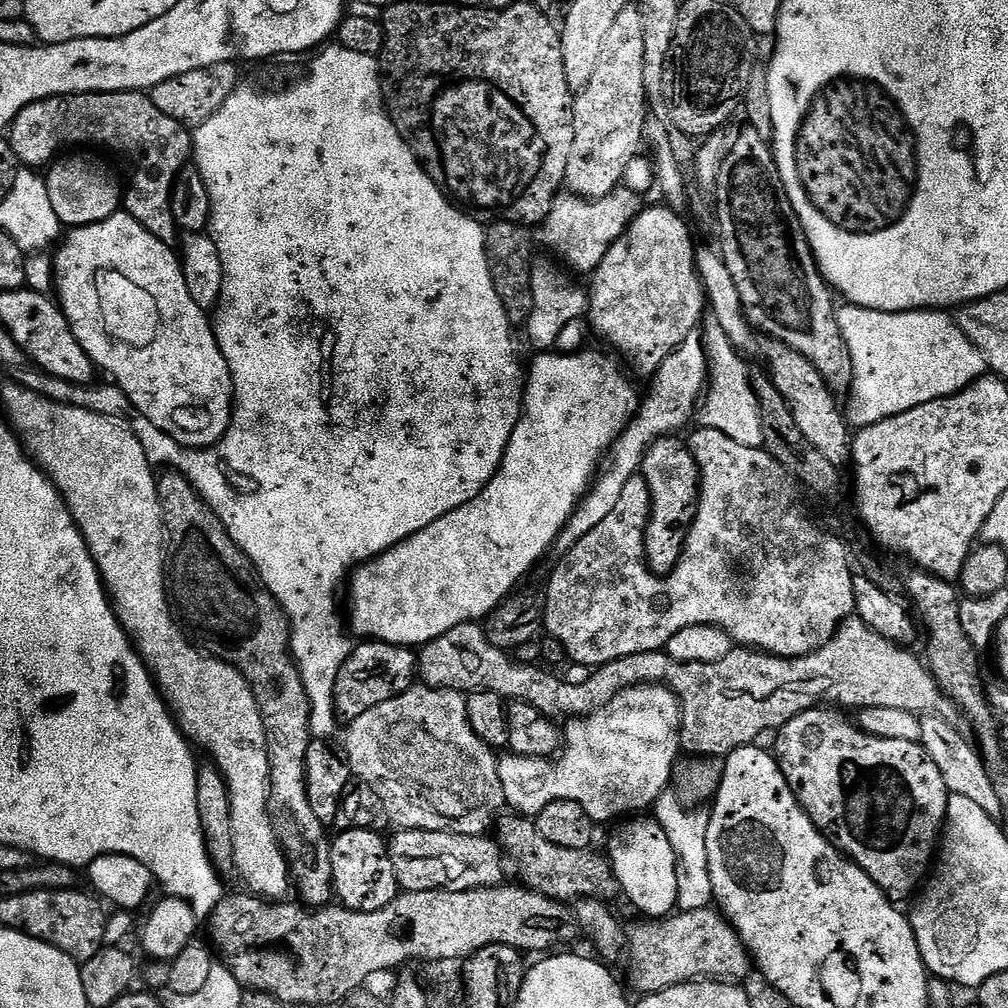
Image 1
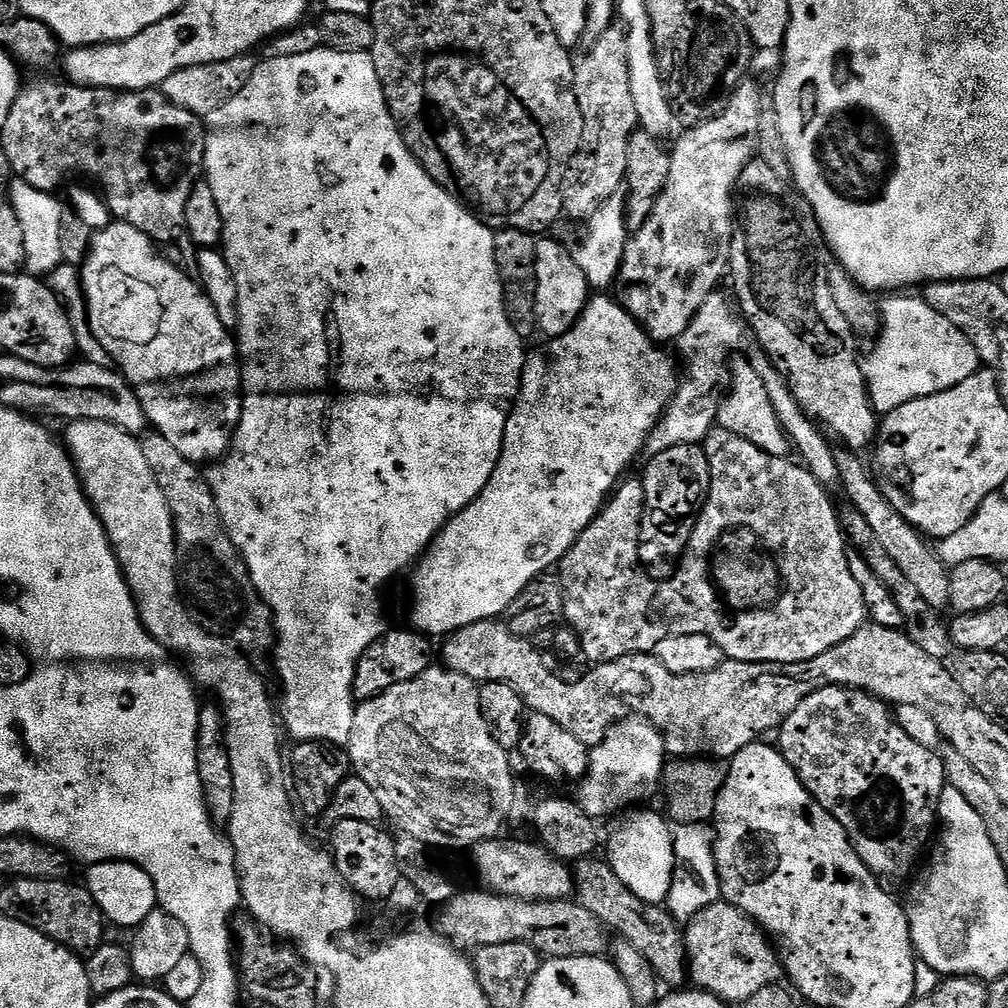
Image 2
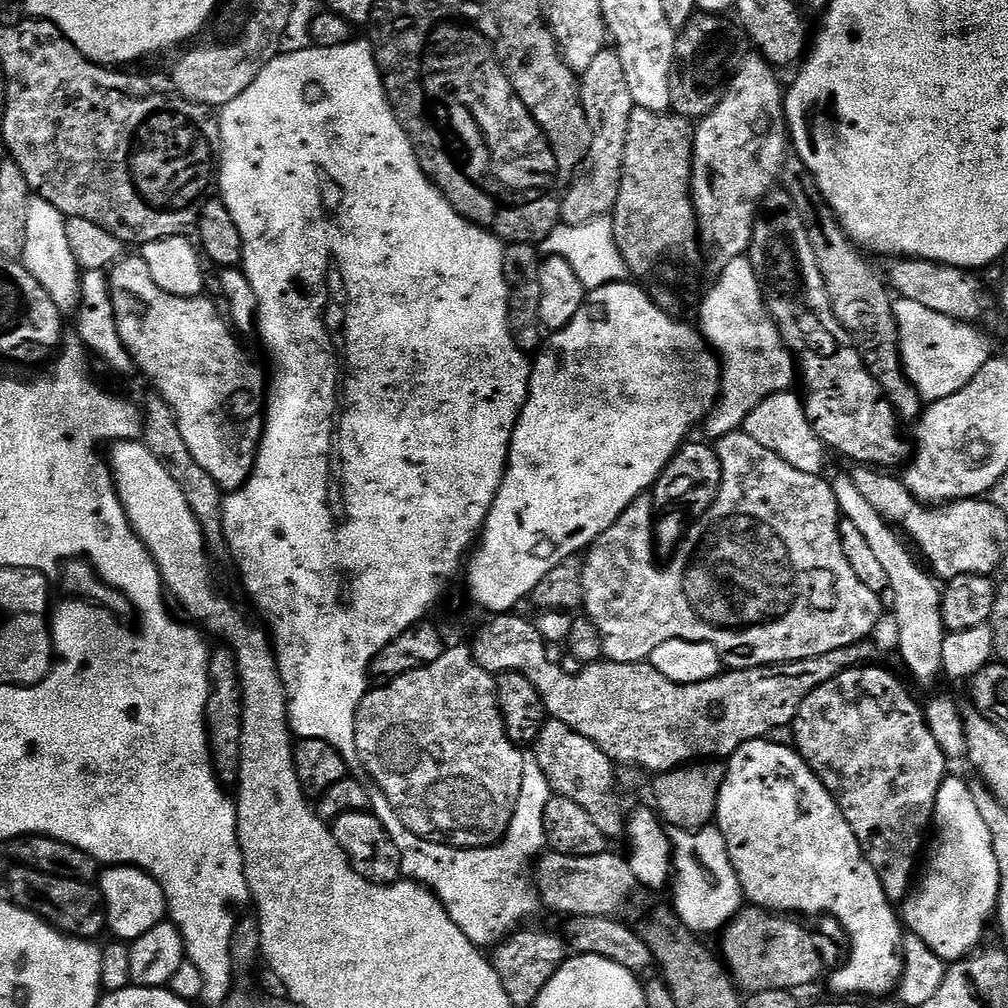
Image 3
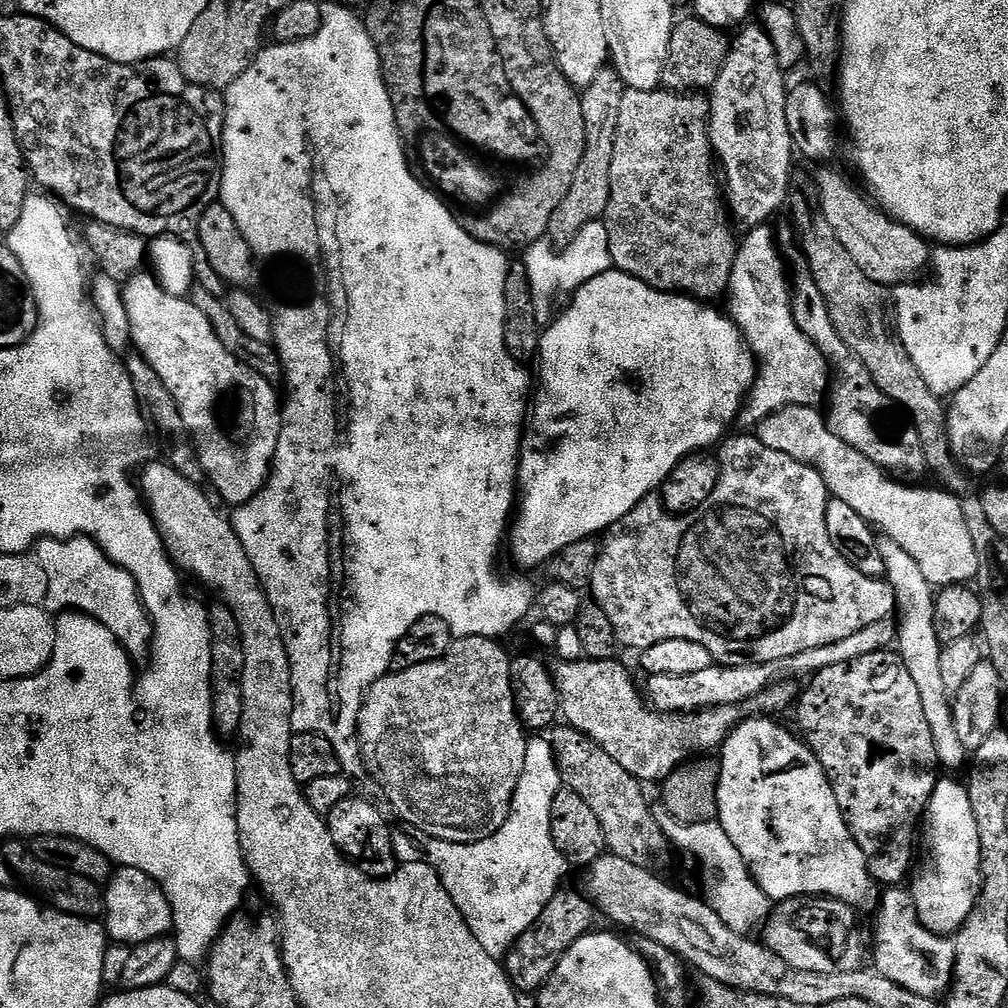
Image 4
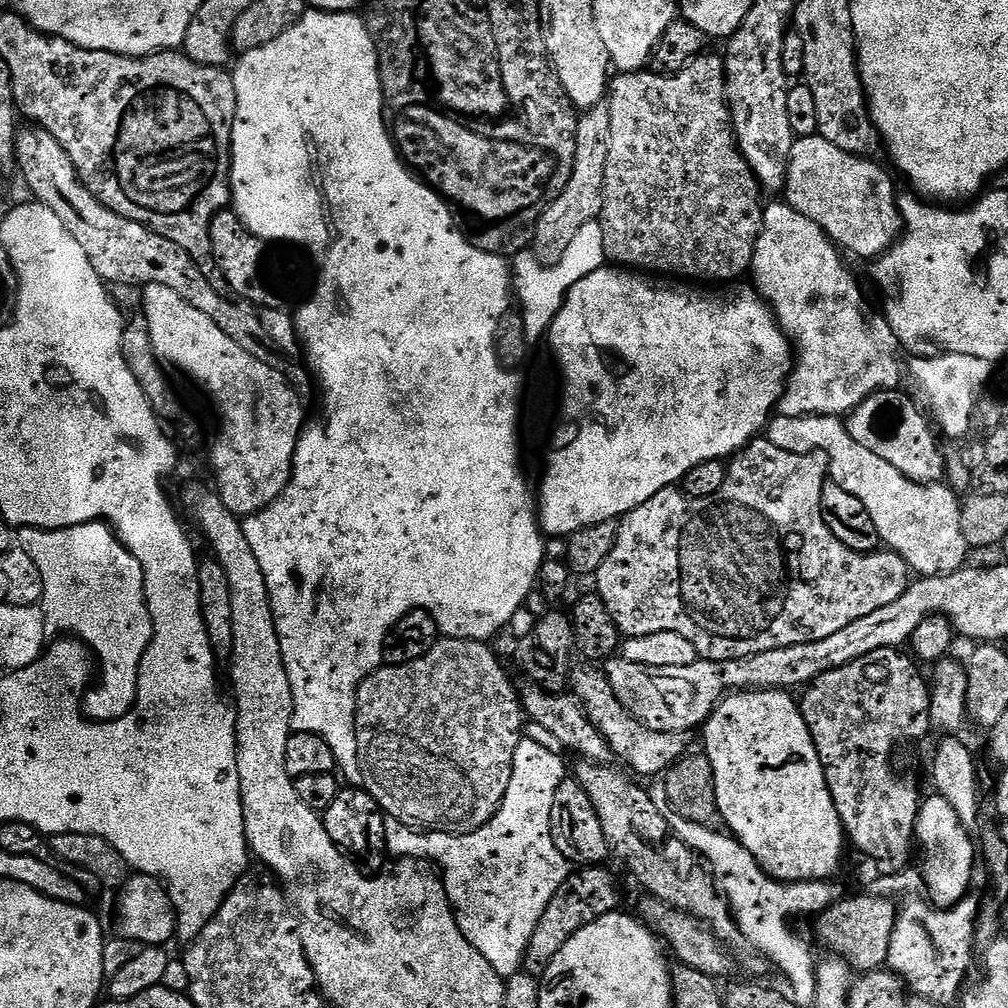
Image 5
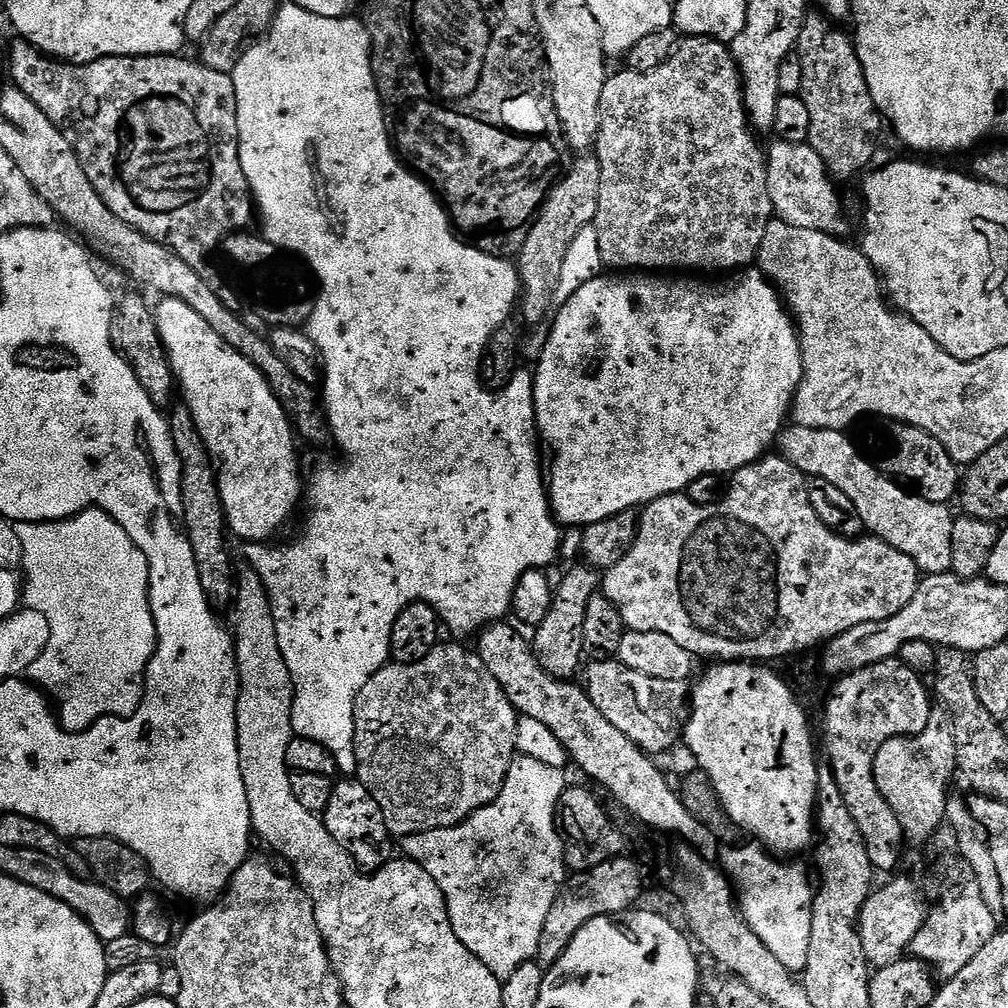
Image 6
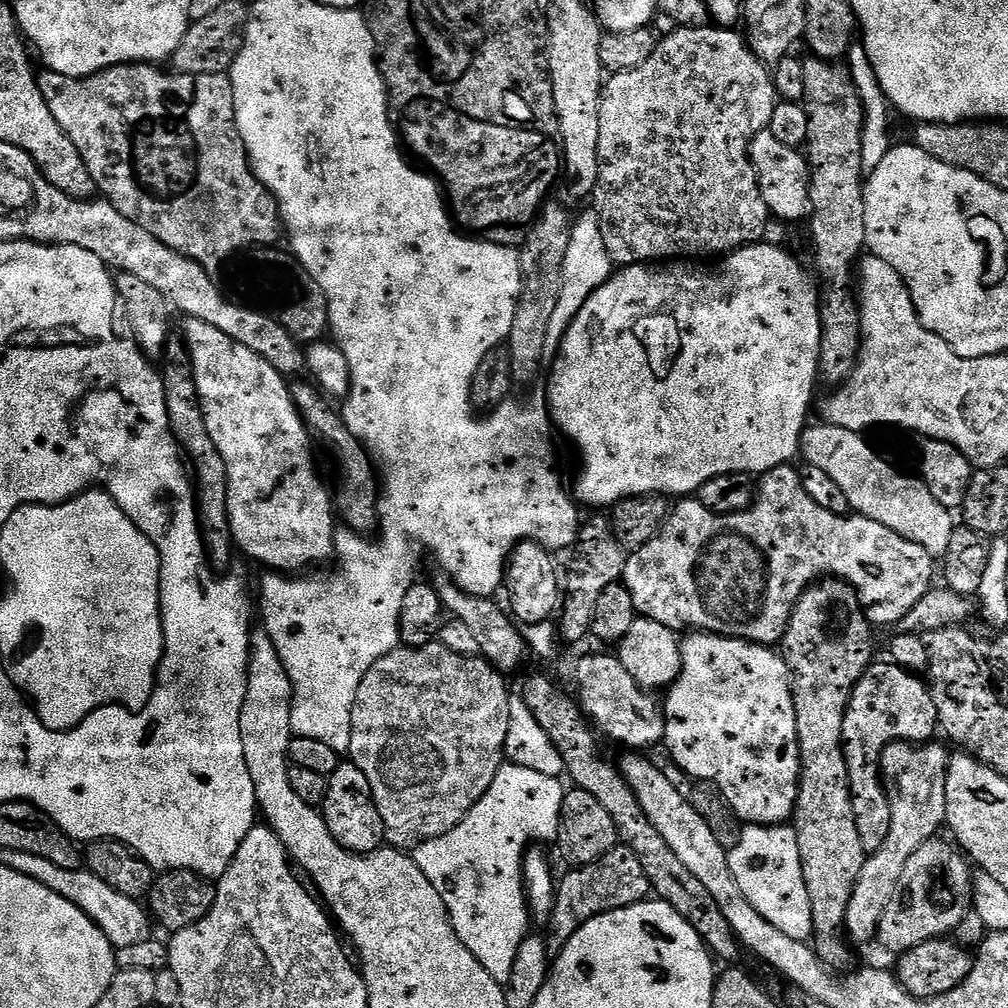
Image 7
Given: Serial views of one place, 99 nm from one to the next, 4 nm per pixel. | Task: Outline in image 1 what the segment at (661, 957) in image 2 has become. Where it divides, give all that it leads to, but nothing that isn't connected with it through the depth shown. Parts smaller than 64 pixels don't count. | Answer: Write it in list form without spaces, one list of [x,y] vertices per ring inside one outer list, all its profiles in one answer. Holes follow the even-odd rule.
[[[504,814],[494,825],[494,836],[505,857],[520,867],[523,887],[540,892],[551,900],[575,902],[577,900],[603,900],[612,902],[621,895],[620,884],[607,855],[592,848],[566,850],[566,846],[554,846],[538,834],[535,819],[519,814]]]

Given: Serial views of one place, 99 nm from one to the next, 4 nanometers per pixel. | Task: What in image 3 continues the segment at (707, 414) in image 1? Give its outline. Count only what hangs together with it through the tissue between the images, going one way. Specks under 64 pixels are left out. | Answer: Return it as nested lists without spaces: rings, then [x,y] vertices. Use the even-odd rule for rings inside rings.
[[[795,391],[776,392],[772,396],[765,397],[764,400],[758,401],[754,410],[744,419],[742,431],[750,434],[754,442],[761,446],[766,446],[766,450],[774,450],[778,458],[790,462],[794,470],[802,470],[806,474],[821,475],[824,468],[824,455],[826,449],[824,444],[814,434],[814,430],[808,421],[808,415],[804,409],[803,399],[799,395],[795,396]]]

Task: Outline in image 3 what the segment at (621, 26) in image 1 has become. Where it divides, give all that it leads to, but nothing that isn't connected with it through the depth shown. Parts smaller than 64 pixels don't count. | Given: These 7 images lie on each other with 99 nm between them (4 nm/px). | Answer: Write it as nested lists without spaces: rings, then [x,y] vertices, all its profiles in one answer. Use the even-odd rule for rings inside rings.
[[[605,46],[595,55],[590,66],[579,77],[580,101],[586,110],[592,141],[568,188],[560,201],[560,218],[566,224],[590,222],[599,216],[608,216],[619,194],[620,171],[623,166],[623,146],[626,144],[626,128],[634,105],[630,98],[630,86],[626,86],[626,70],[622,70],[622,58],[615,47]]]

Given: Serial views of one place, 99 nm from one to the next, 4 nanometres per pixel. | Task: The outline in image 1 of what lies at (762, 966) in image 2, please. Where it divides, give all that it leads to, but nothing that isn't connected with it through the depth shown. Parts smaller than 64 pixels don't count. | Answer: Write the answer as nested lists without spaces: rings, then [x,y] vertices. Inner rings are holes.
[[[709,906],[703,908],[702,910],[690,910],[689,912],[677,911],[675,914],[667,918],[648,918],[643,922],[644,924],[636,924],[633,928],[629,927],[627,929],[628,933],[628,951],[626,953],[627,959],[632,959],[628,964],[628,980],[632,983],[632,988],[636,994],[655,994],[666,990],[667,988],[673,988],[679,984],[690,984],[699,981],[701,978],[705,980],[722,980],[725,982],[740,982],[743,981],[743,976],[747,974],[748,971],[753,971],[754,961],[752,955],[748,952],[748,947],[742,942],[742,938],[734,930],[734,926],[725,918],[724,913],[717,910],[715,907]]]

